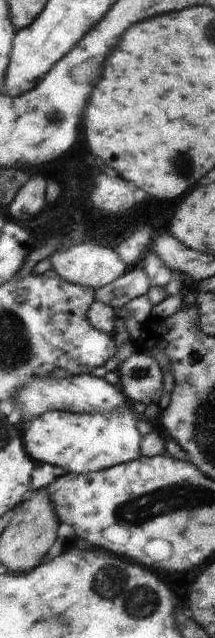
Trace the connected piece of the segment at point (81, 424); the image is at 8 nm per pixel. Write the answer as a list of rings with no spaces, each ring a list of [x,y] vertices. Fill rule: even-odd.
[[[48,410],[36,416],[22,428],[23,447],[35,463],[51,464],[61,467],[71,474],[89,474],[106,470],[107,468],[137,460],[141,456],[142,436],[137,430],[136,412],[123,413],[72,413],[60,410]]]

